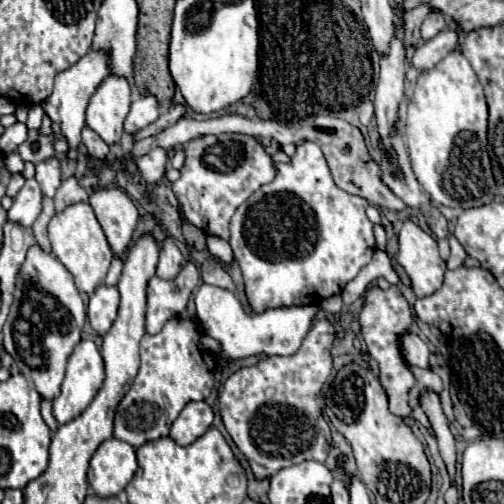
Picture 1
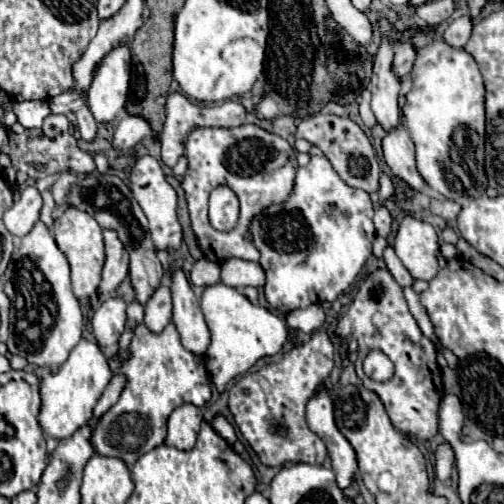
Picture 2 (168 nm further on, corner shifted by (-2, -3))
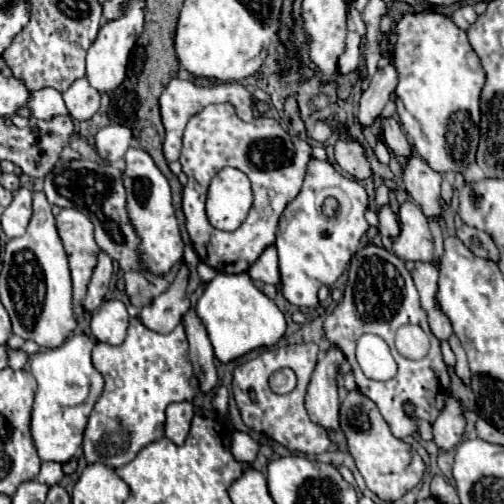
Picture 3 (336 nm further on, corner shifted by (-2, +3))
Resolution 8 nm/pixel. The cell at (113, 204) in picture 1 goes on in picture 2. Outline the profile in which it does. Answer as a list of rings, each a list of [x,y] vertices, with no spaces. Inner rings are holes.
[[[103,231],[103,239],[105,239],[105,265],[97,291],[99,295],[109,295],[127,277],[129,255],[125,255],[125,247],[121,247],[121,241],[117,239],[117,235],[113,235],[113,231]]]

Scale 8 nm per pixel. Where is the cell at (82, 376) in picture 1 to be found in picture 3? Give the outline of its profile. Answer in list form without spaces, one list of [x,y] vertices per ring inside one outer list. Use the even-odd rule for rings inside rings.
[[[73,335],[63,347],[39,351],[29,357],[31,373],[35,375],[39,385],[31,415],[31,435],[41,461],[69,461],[83,443],[87,417],[105,387],[105,379],[101,377],[101,373],[97,373],[91,361],[93,345],[95,343],[91,337]]]

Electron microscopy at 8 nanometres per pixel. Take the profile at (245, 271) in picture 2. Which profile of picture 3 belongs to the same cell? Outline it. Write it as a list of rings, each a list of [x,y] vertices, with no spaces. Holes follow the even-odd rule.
[[[269,245],[261,253],[261,257],[247,269],[247,273],[249,273],[249,277],[253,281],[277,285],[279,283],[279,269],[277,269],[277,251],[275,251],[275,245]]]

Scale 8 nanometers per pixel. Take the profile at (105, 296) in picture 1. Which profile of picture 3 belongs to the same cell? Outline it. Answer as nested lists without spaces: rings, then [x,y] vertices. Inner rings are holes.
[[[109,299],[109,301],[103,301],[103,305],[97,311],[93,311],[91,333],[101,343],[119,345],[125,339],[127,321],[129,321],[129,315],[127,315],[125,303],[119,299]]]

